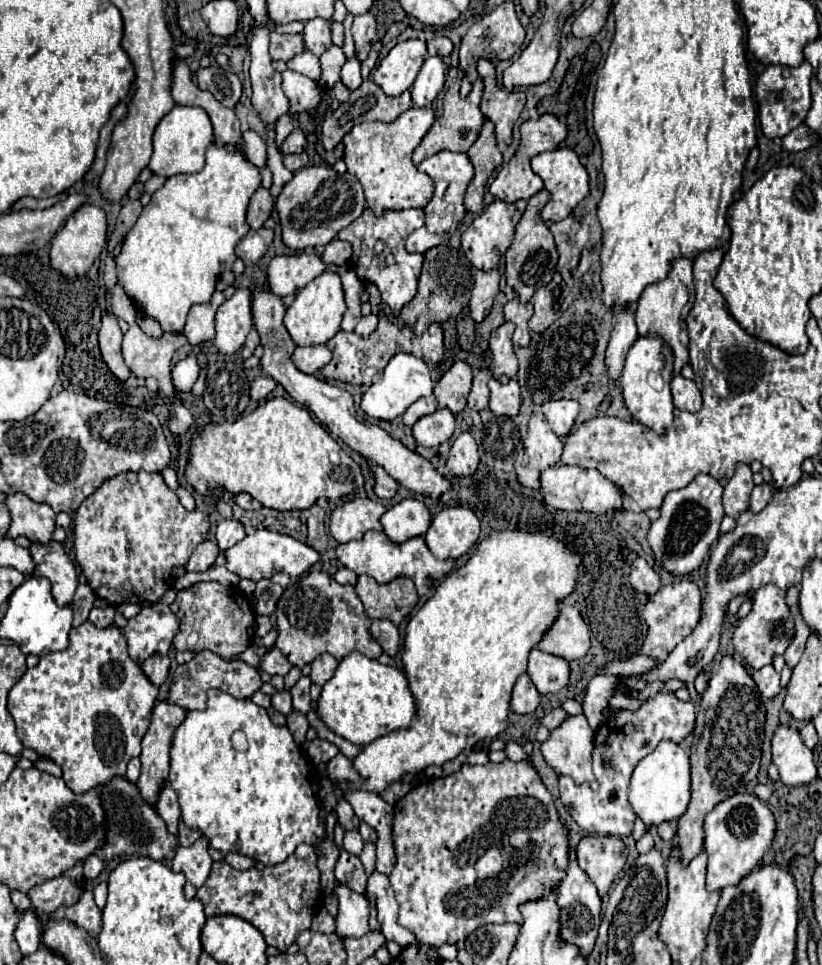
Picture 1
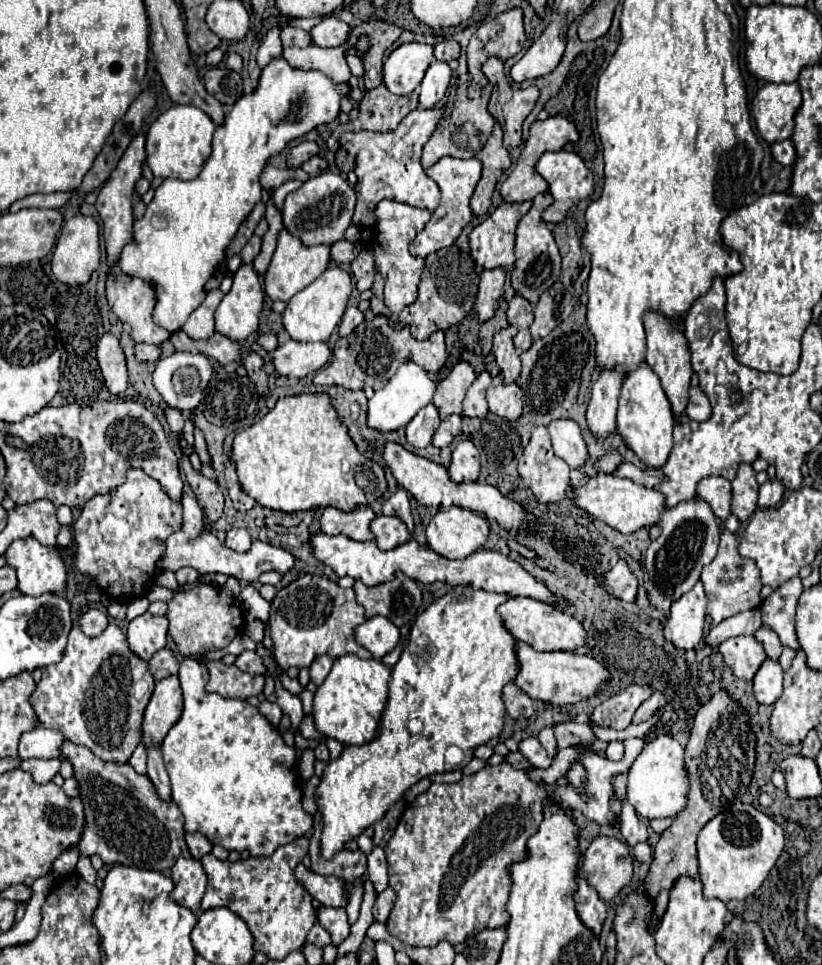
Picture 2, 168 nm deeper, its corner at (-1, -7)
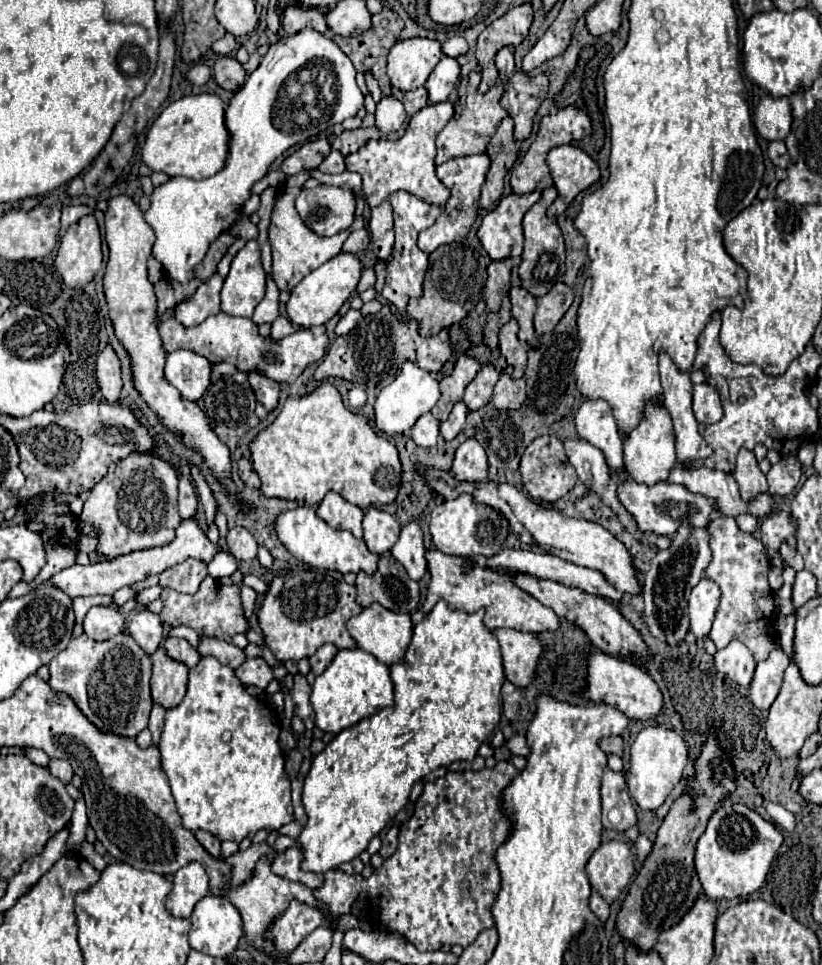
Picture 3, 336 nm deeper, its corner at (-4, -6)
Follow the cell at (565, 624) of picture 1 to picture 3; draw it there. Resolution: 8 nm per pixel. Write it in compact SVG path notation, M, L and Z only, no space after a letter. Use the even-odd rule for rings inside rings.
M438 550L426 552L426 560L428 560L428 570L430 570L432 580L428 584L424 612L430 612L438 600L446 600L450 604L450 608L464 610L464 612L476 612L484 606L486 608L484 624L490 630L512 628L512 630L520 630L520 632L540 634L546 630L554 632L560 628L560 620L554 614L554 610L546 608L536 598L532 598L528 592L520 590L510 578L484 568L480 562L474 562L474 568L466 570L466 558L446 556Z

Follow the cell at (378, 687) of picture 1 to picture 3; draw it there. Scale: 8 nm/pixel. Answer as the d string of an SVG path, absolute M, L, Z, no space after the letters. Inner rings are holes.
M354 648L354 650L340 650L332 664L320 674L314 682L310 702L316 712L316 726L322 732L338 734L362 718L368 718L380 712L386 706L392 706L392 678L386 664L376 660L372 654Z

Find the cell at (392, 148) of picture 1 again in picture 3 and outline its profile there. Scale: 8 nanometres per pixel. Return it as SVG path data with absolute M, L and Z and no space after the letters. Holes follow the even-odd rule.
M450 102L440 104L428 104L420 112L416 112L410 118L410 124L406 128L406 134L398 140L368 140L358 152L346 156L346 168L352 172L358 172L364 180L362 190L366 194L366 204L370 206L370 232L372 232L372 250L376 258L388 260L394 244L394 232L392 232L392 210L390 210L390 194L404 190L420 200L426 200L426 204L444 206L450 192L448 188L436 178L434 172L434 156L436 156L436 136L446 126L446 122L452 118L454 108Z

